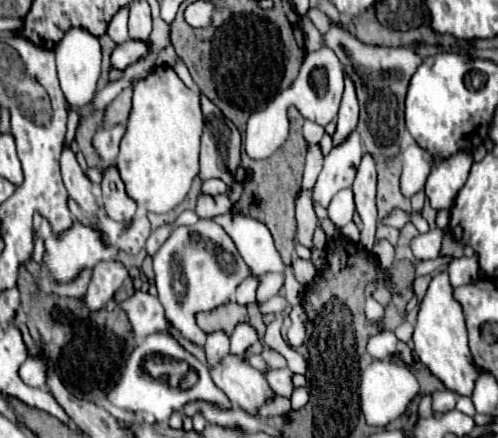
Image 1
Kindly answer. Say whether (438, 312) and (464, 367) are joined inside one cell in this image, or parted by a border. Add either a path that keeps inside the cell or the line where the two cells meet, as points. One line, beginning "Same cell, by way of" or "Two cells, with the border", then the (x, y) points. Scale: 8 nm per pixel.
Same cell, by way of (444, 340)

